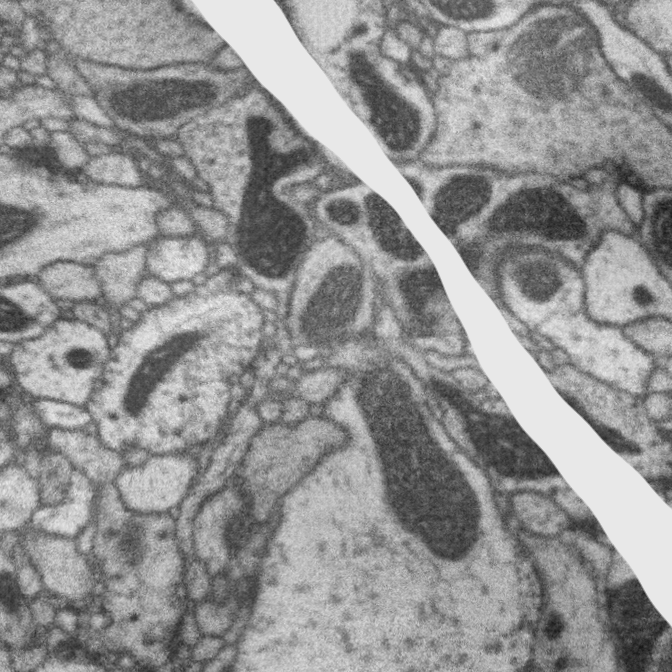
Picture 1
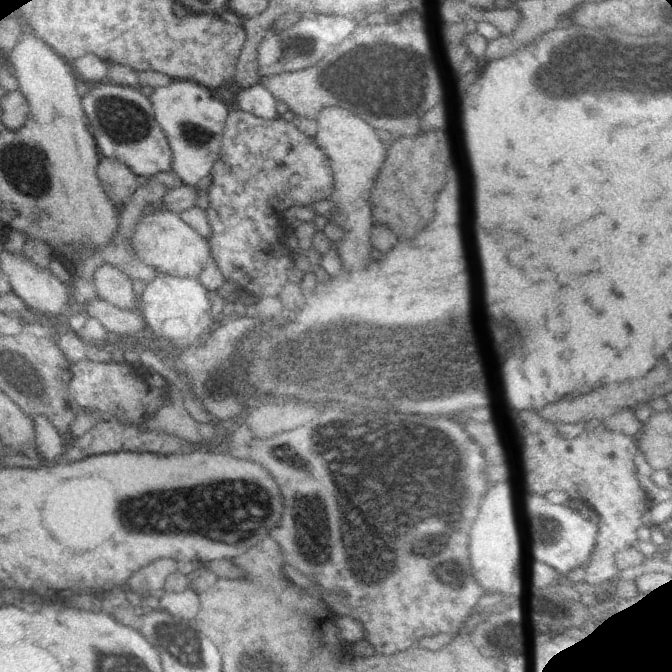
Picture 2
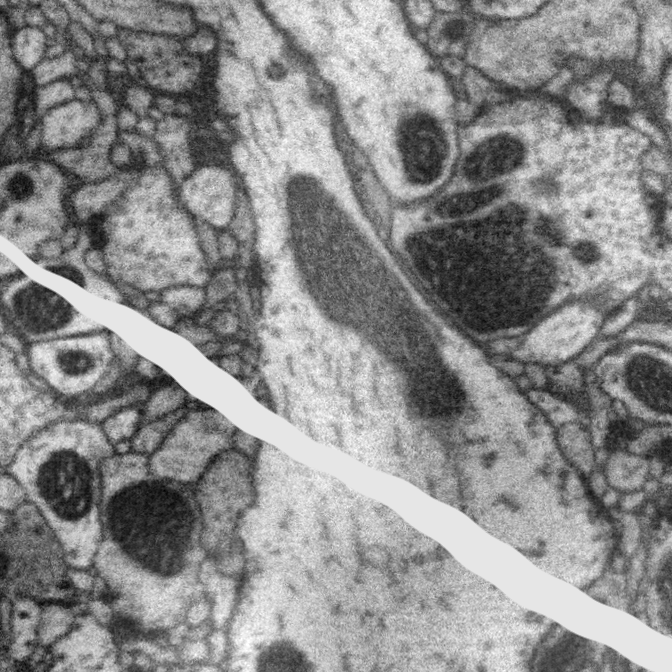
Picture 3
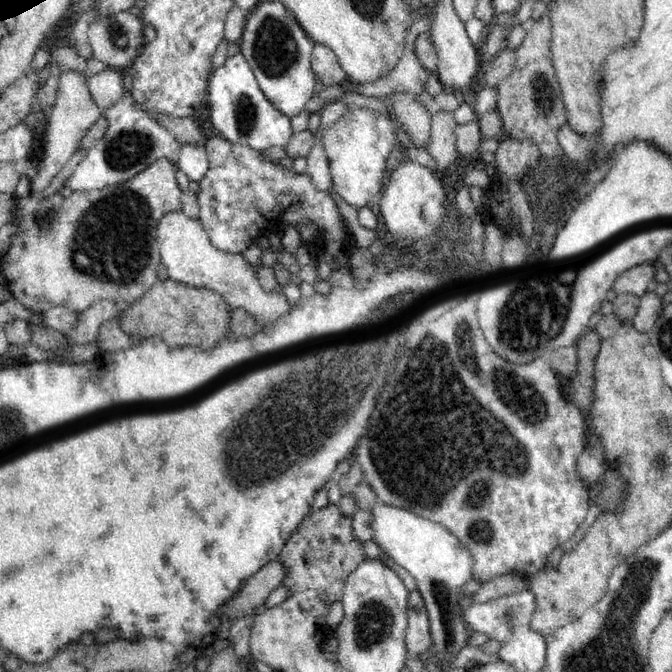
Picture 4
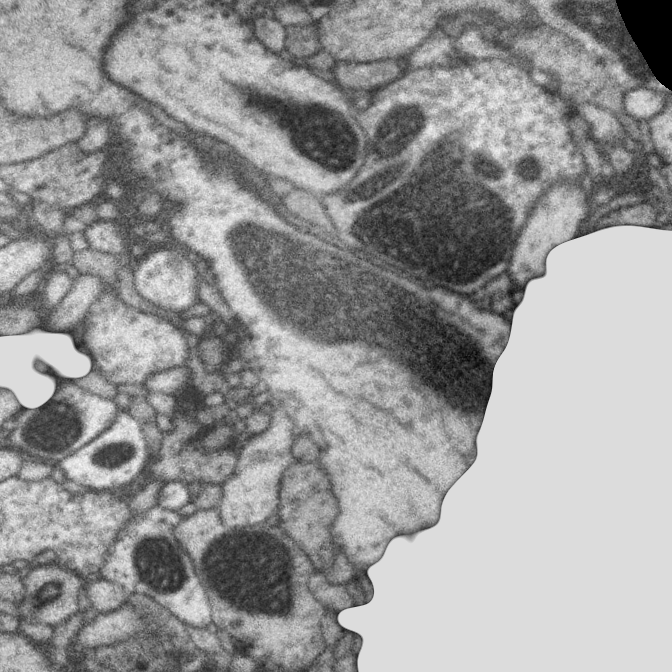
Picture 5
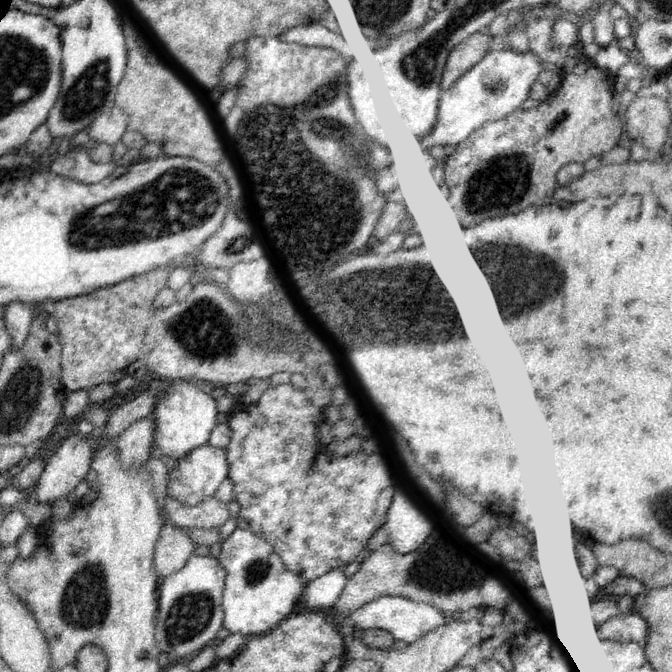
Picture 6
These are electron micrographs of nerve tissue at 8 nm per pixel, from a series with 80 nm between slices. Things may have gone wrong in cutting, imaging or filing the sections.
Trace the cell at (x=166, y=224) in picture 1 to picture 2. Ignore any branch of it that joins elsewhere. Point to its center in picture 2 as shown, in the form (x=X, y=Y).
(x=114, y=286)

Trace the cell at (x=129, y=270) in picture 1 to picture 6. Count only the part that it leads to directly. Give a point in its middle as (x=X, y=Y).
(x=213, y=512)

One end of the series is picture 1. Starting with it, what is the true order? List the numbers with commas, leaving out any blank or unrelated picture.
1, 6, 2, 4, 5, 3

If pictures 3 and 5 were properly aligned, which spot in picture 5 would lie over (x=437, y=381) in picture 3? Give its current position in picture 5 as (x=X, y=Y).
(x=445, y=344)

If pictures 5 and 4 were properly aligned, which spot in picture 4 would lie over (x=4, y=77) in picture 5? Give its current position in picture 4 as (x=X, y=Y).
(x=634, y=47)

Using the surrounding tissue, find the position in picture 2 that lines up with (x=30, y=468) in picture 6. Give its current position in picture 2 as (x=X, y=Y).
(x=16, y=306)

